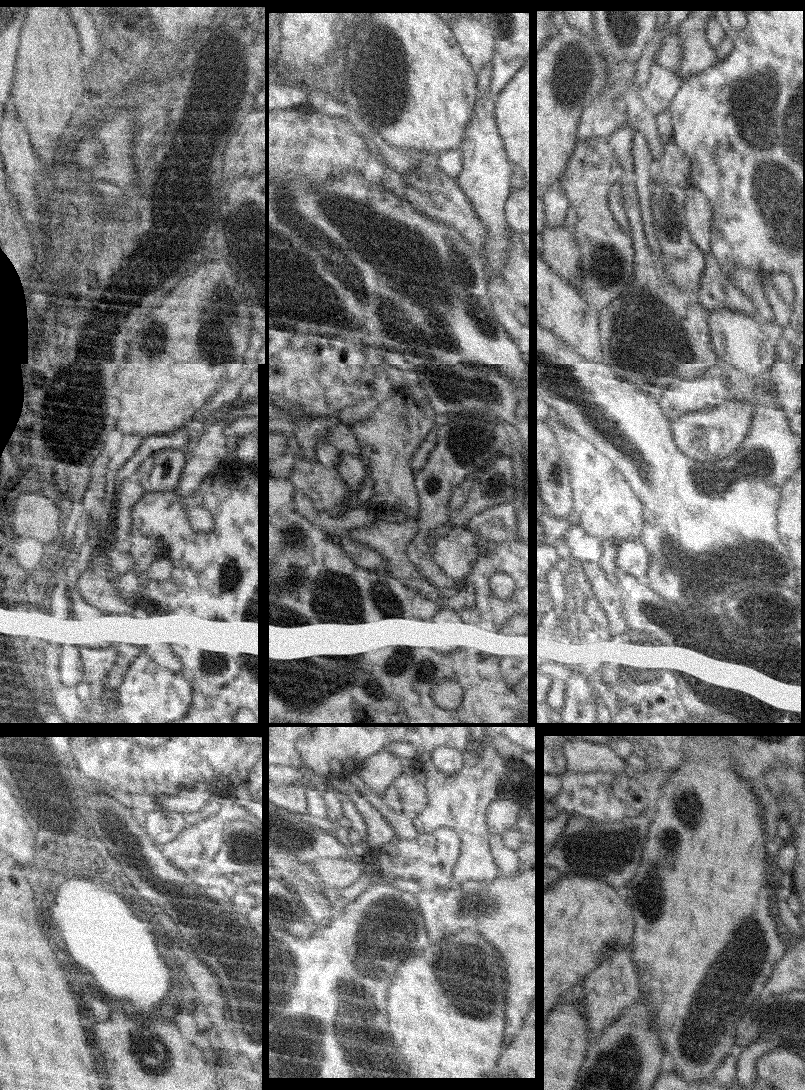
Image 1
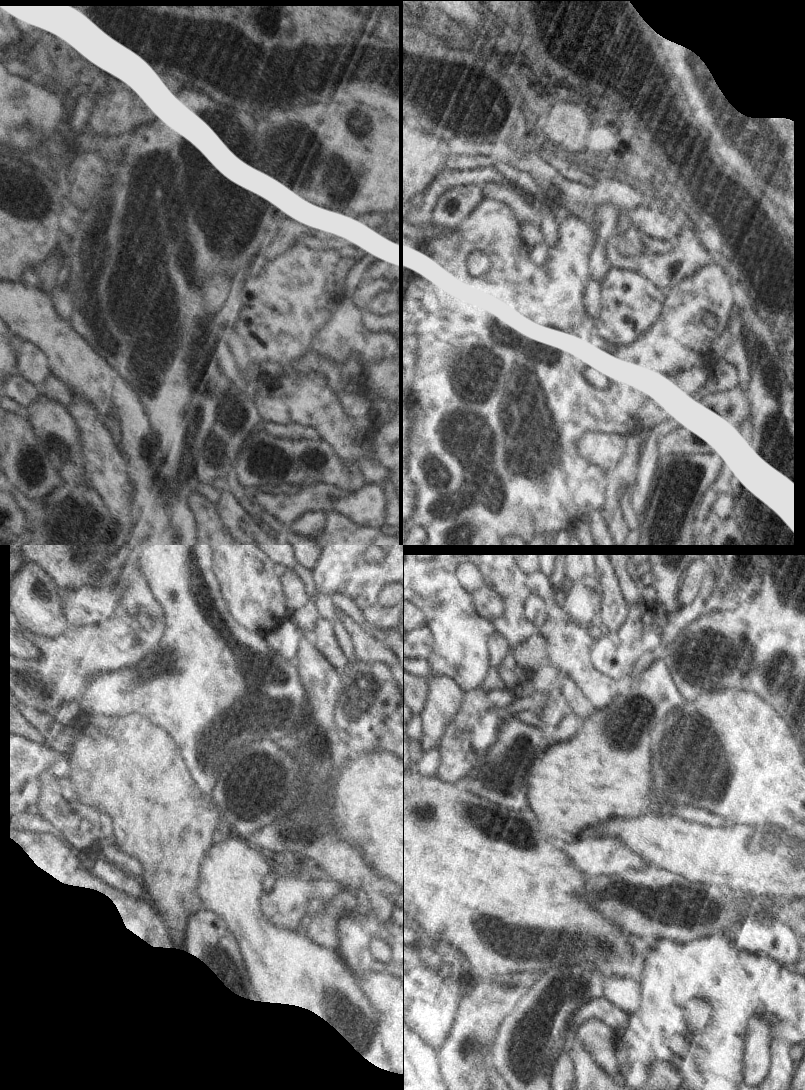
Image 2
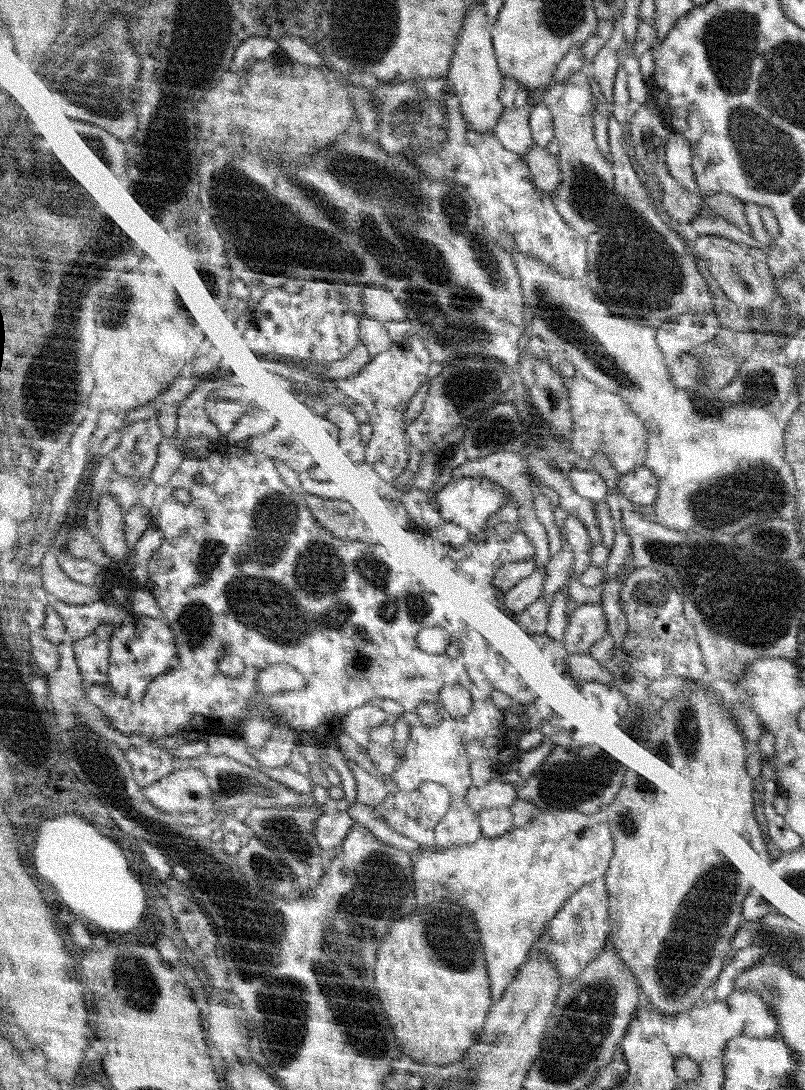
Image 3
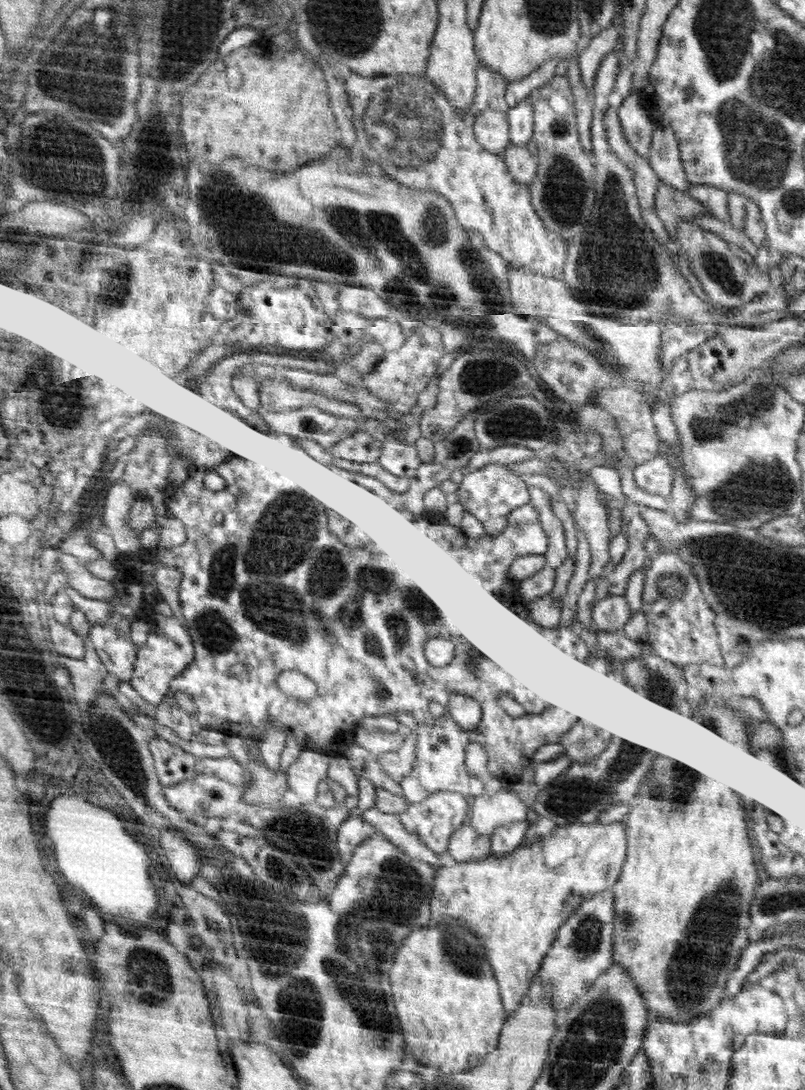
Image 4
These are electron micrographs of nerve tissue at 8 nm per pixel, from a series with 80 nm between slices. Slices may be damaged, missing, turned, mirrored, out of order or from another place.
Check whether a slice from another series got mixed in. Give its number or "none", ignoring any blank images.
none

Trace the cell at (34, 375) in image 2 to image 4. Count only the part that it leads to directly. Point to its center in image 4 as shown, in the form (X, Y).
(491, 128)

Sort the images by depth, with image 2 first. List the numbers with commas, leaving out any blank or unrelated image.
2, 1, 3, 4

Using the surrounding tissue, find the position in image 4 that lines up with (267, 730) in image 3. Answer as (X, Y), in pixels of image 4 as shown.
(281, 736)

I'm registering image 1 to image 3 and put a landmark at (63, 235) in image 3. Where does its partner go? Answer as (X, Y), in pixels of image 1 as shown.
(93, 272)

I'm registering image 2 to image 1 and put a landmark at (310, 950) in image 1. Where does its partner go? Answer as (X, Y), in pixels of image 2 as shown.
(763, 613)

